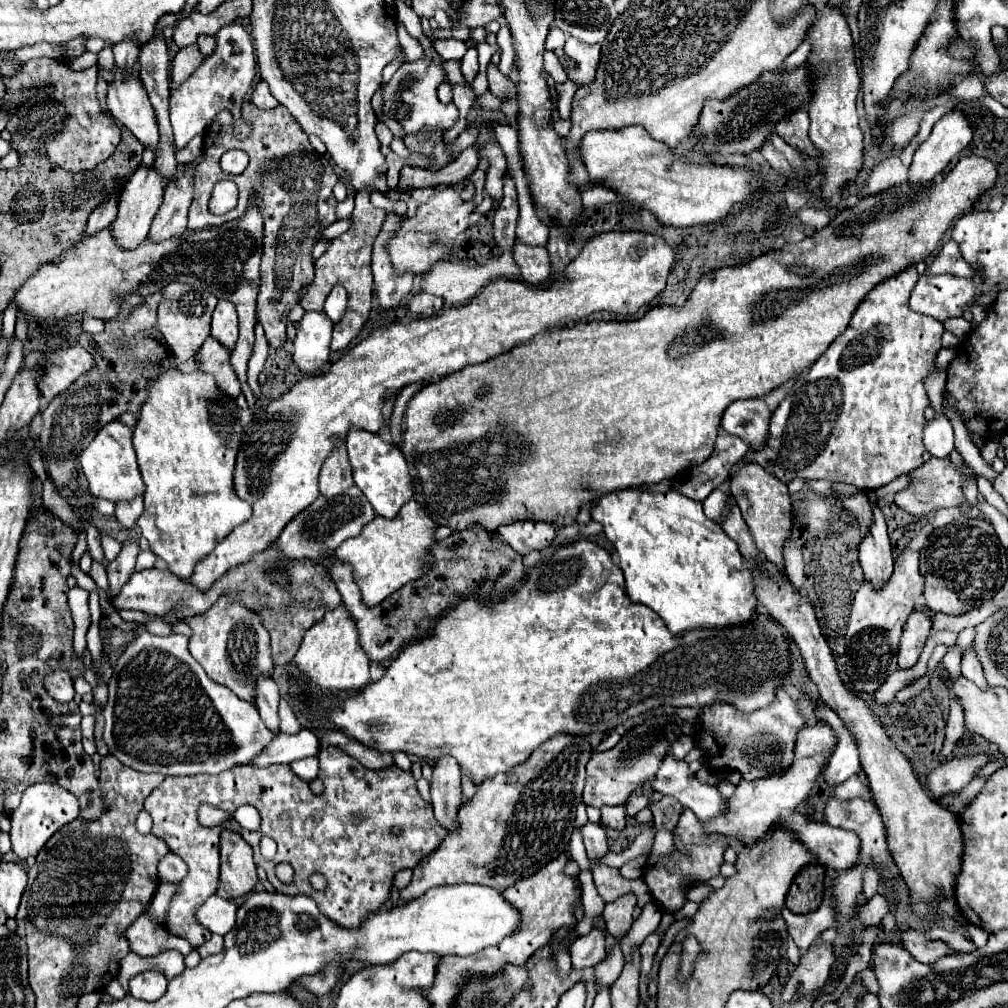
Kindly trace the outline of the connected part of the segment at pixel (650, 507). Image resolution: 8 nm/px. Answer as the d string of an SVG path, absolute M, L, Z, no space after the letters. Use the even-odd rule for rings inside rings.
M629 488L601 496L591 510L591 516L603 524L609 542L619 552L629 598L657 612L671 634L683 634L697 628L735 628L755 618L757 598L753 594L753 572L745 568L737 542L703 514L701 502L693 502L675 490L653 494L639 488Z

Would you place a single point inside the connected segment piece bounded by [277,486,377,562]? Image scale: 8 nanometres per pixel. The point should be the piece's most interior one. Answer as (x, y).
(321, 528)

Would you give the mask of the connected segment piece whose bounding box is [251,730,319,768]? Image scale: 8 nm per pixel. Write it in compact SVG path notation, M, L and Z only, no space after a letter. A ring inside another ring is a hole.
M301 730L299 734L279 734L269 746L251 760L251 766L267 768L271 764L291 764L293 760L315 756L319 750L319 742L313 732Z

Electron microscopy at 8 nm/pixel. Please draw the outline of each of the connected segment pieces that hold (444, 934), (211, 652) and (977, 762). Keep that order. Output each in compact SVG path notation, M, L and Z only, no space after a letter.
M477 884L437 886L411 902L371 916L375 920L369 924L365 950L361 944L363 960L369 966L389 964L409 950L431 952L437 956L473 956L479 950L493 946L501 938L509 936L519 922L517 910L513 910L513 906L509 906L509 902L505 902L497 890Z
M221 596L213 608L205 614L187 620L191 626L189 652L205 668L209 678L227 686L235 696L255 704L255 684L261 676L273 676L273 658L269 646L269 632L263 628L261 618L251 610L245 610L241 602L229 596Z
M985 754L981 756L965 756L965 758L953 758L937 766L925 782L925 788L929 790L929 796L933 800L939 800L947 794L959 792L963 786L967 786L975 774L977 768L987 764L991 758Z

